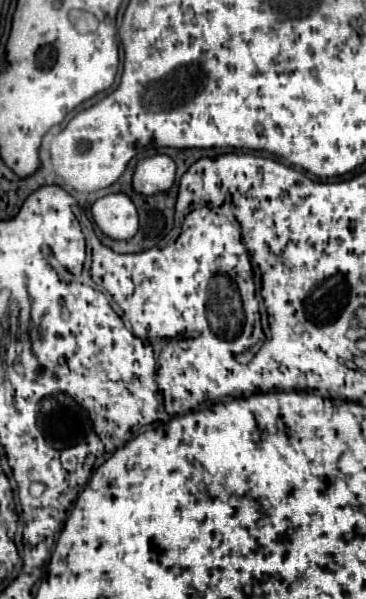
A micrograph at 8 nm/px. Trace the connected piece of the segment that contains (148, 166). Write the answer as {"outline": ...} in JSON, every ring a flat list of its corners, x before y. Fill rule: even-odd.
{"outline":[[153,155,137,161,133,171,133,191,145,197,169,191,175,181,177,165,169,155]]}

